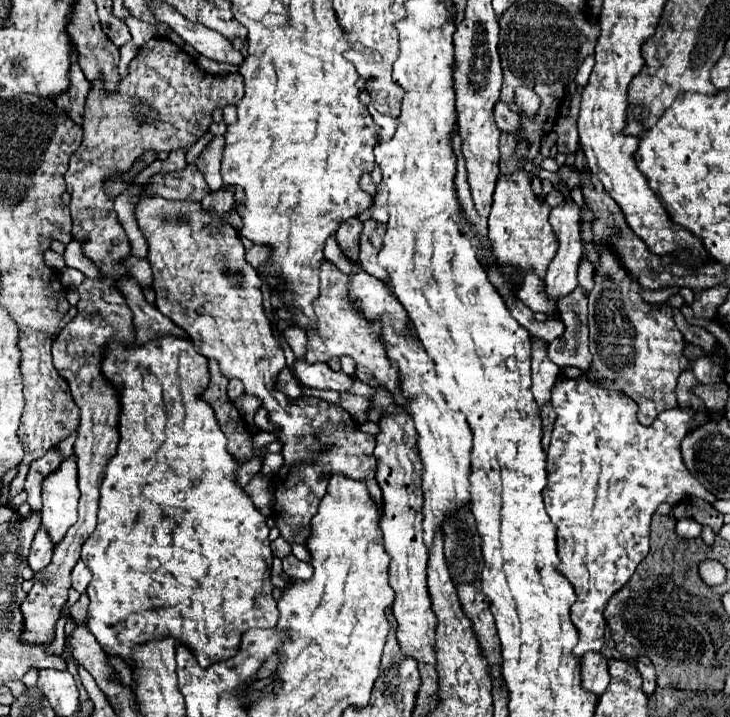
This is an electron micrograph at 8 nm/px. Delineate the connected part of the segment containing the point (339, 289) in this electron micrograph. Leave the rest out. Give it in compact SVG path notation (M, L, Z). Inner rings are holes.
M325 261L321 265L321 291L319 297L313 301L313 309L317 315L317 329L309 331L307 339L307 363L317 363L317 361L329 361L331 357L351 357L355 361L355 375L371 385L371 387L385 387L391 395L395 405L405 407L407 399L401 391L401 379L399 379L399 369L389 363L387 351L383 343L379 343L379 335L359 319L357 311L351 311L351 303L347 299L347 275L343 275L331 261Z

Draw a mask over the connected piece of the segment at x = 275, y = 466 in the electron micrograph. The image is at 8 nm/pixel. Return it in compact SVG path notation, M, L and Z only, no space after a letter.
M267 452L263 458L261 472L265 475L272 475L281 468L283 462L283 456L280 453Z

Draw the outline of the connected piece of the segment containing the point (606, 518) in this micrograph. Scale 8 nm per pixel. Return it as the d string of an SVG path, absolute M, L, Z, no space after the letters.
M585 375L581 379L569 379L563 377L557 387L553 389L553 407L557 413L557 421L553 427L553 435L551 435L551 445L547 449L547 473L549 473L549 483L547 489L543 491L543 499L545 499L545 507L547 507L547 515L551 517L551 521L557 525L557 549L559 549L559 559L561 559L561 571L563 575L571 581L571 585L575 585L575 593L577 593L577 601L571 607L571 621L573 625L579 629L579 643L575 647L575 655L583 657L587 651L601 651L603 647L603 633L605 633L605 619L603 619L603 609L607 605L607 601L613 597L615 591L619 591L635 573L635 567L647 557L649 553L649 523L651 523L651 515L657 511L657 507L661 503L669 503L671 507L677 505L679 501L683 501L685 497L699 497L711 503L711 493L707 489L701 487L699 481L695 481L695 477L687 471L683 459L681 459L681 441L683 437L689 433L689 429L695 425L693 419L693 409L685 409L685 407L675 407L659 414L653 425L645 427L637 421L637 403L633 399L629 399L627 395L623 395L621 391L611 391L611 389L603 389L597 383L591 383Z

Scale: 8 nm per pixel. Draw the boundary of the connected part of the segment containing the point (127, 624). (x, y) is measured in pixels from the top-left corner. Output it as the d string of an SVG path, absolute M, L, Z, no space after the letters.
M155 337L147 345L135 345L135 347L123 347L119 343L111 343L111 349L103 359L103 375L121 387L121 415L119 415L119 447L117 455L109 461L105 479L101 483L101 499L99 499L99 515L97 515L97 527L91 533L91 537L83 543L81 549L81 559L83 563L91 569L93 579L87 587L89 595L89 621L87 627L89 631L97 637L99 645L107 655L121 657L129 667L133 667L133 649L155 641L155 639L165 639L165 637L175 637L177 643L185 645L199 661L203 669L211 667L213 663L227 661L239 651L239 643L245 631L251 627L275 627L279 619L277 611L277 601L273 599L273 583L271 583L271 561L273 561L273 551L271 551L271 541L269 541L269 527L265 523L265 517L255 509L253 501L247 497L247 493L235 485L235 469L239 463L227 453L227 437L223 435L213 409L199 397L201 391L207 387L209 371L207 371L207 359L199 355L189 339L179 339L179 337Z

